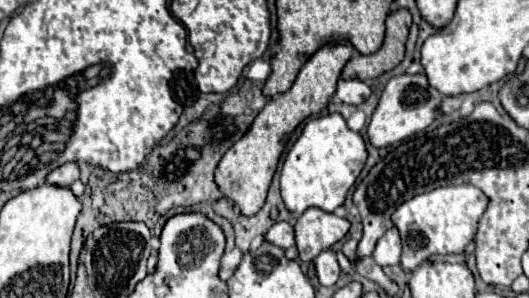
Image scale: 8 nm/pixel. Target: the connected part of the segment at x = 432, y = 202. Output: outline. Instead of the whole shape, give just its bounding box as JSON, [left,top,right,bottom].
[391,184,487,272]

